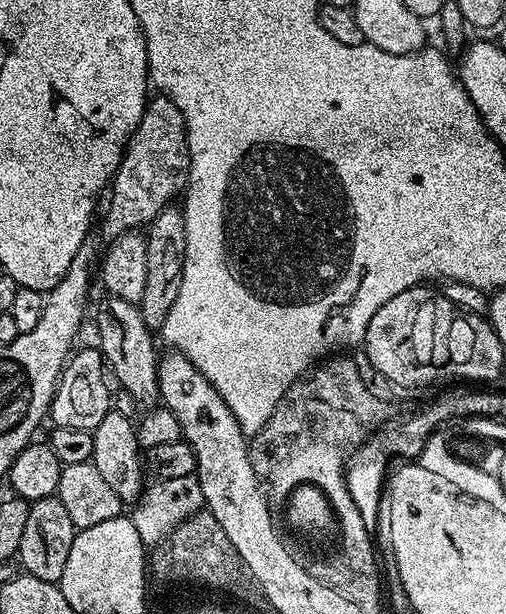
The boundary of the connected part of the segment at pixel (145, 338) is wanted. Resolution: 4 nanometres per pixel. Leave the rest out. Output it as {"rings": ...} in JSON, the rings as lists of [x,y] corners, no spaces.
{"rings":[[[108,296],[107,301],[99,305],[99,314],[95,325],[99,328],[97,348],[103,354],[103,360],[110,376],[120,381],[122,392],[133,395],[140,406],[151,407],[160,400],[159,395],[159,358],[155,353],[153,331],[144,323],[138,304],[120,297]]]}

